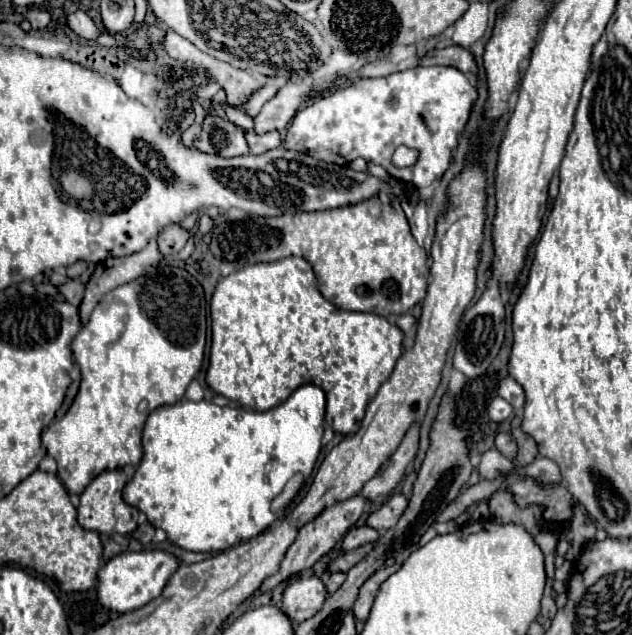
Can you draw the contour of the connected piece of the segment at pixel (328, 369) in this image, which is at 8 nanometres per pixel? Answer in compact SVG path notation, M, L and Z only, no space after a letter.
M287 257L275 263L257 263L257 265L249 265L229 277L221 277L213 299L211 299L211 331L213 331L213 339L211 339L211 357L209 357L209 369L207 369L207 385L231 399L231 401L239 401L241 405L255 409L255 411L269 411L269 407L277 407L277 403L285 403L285 399L289 399L289 395L301 387L301 383L313 383L317 387L321 387L327 395L327 425L341 435L353 435L357 433L361 419L365 415L367 405L371 403L371 399L377 395L379 387L389 379L395 361L401 357L403 353L403 331L397 325L391 325L385 317L375 315L375 313L355 313L355 311L343 311L339 307L335 307L331 301L327 301L317 287L317 279L315 273L311 269L311 265L301 259L301 257Z

